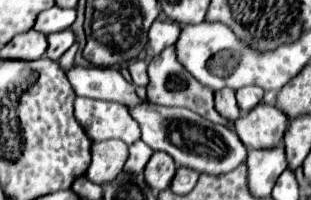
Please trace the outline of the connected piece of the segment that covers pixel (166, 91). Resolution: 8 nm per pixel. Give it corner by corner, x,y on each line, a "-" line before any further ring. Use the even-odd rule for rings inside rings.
168,46
166,50
162,50
152,58
152,62
148,64
148,76
150,76
150,84
146,86
148,102
160,104
160,106
182,106
200,114
202,118
208,118
210,122
230,126
230,122
226,118
220,118
220,114
214,108
214,92
208,90
208,86
196,82
196,78
192,78
192,74
188,74
188,70
180,66
174,46

